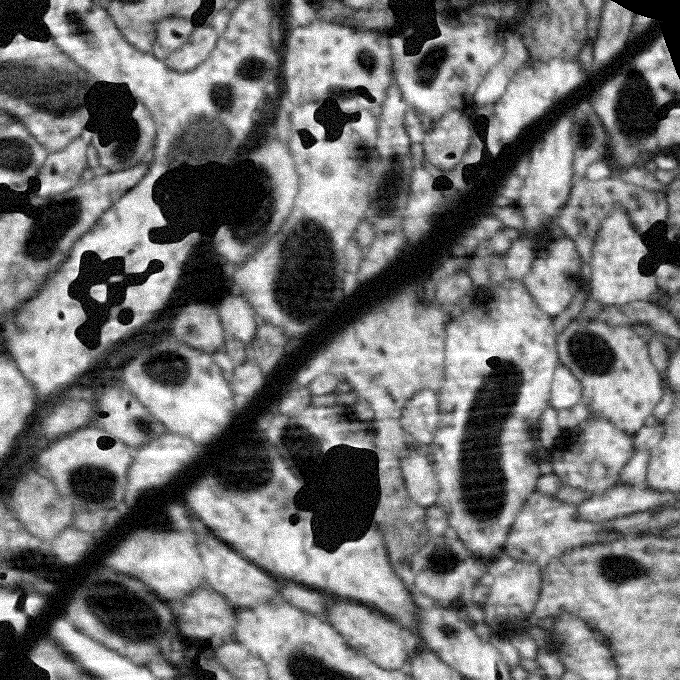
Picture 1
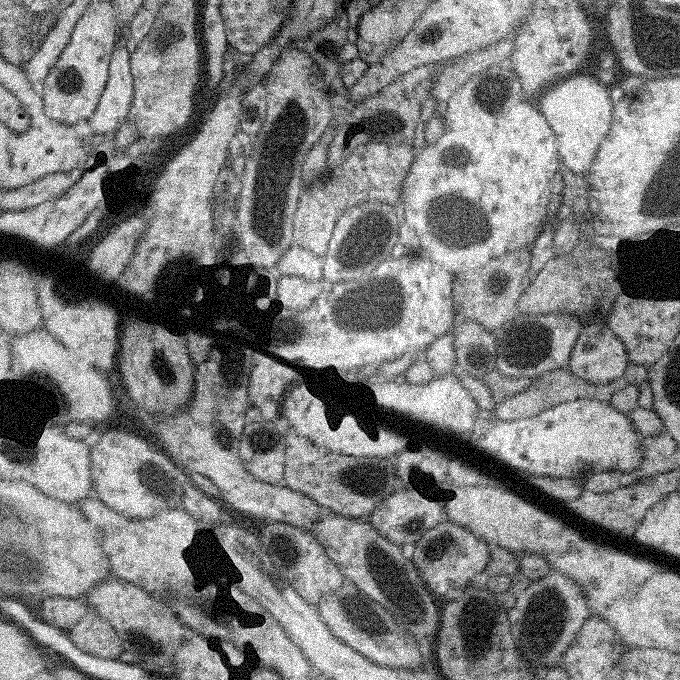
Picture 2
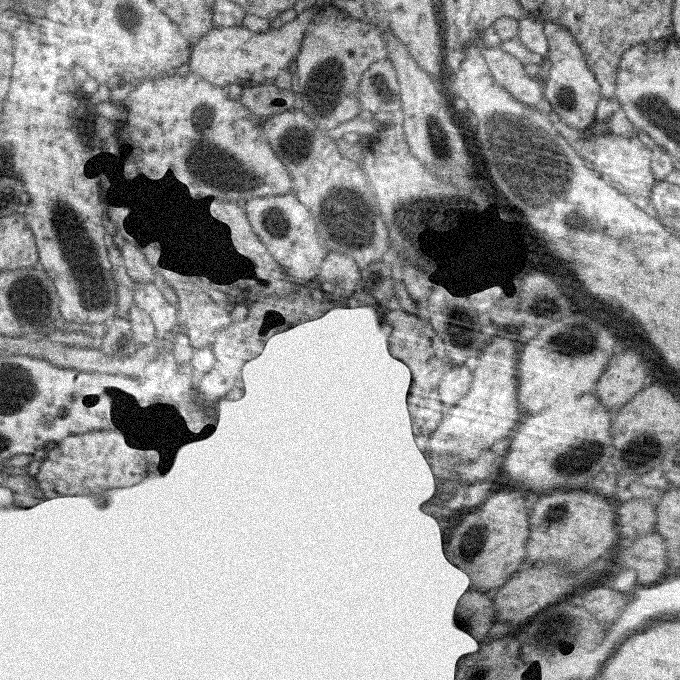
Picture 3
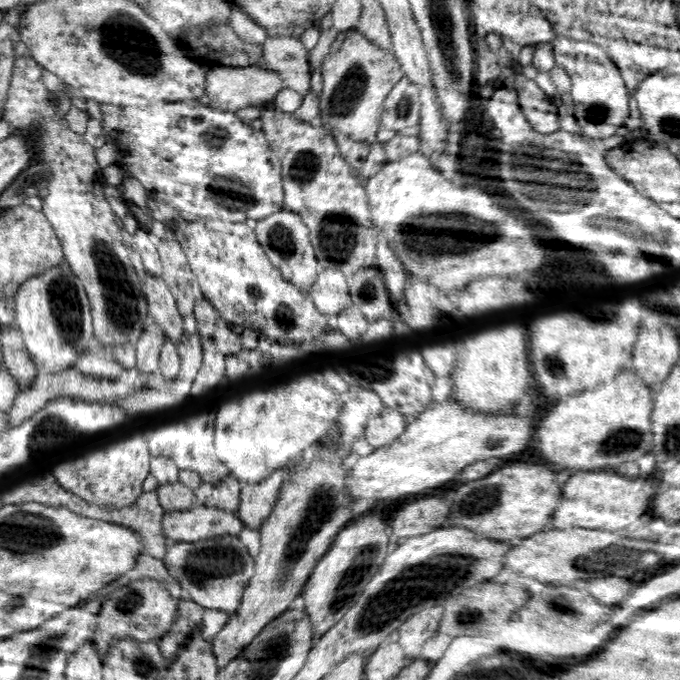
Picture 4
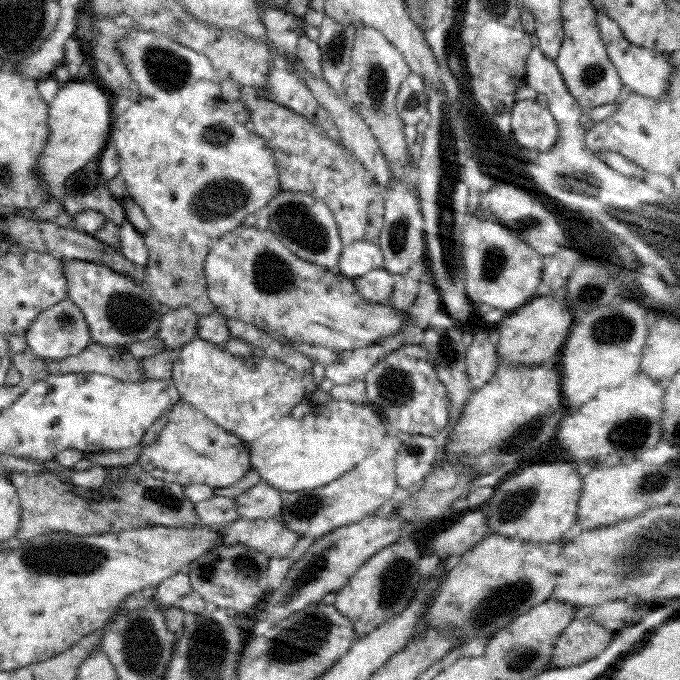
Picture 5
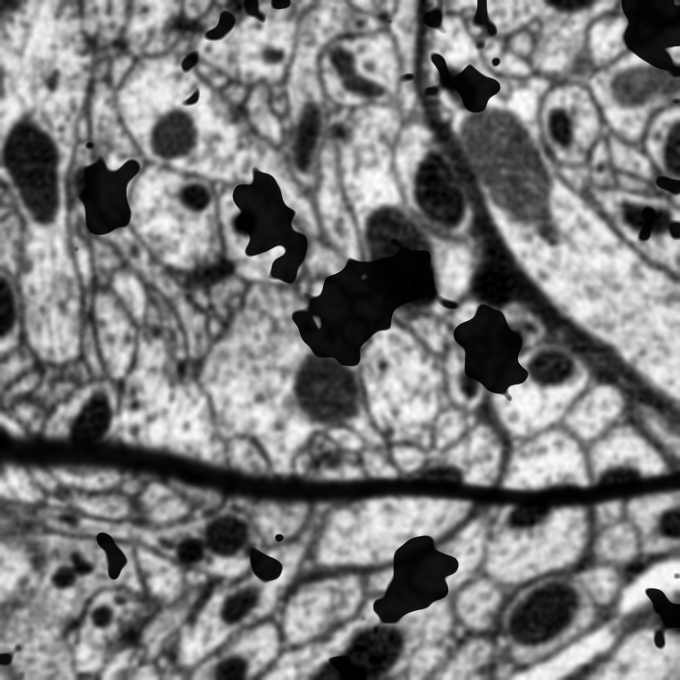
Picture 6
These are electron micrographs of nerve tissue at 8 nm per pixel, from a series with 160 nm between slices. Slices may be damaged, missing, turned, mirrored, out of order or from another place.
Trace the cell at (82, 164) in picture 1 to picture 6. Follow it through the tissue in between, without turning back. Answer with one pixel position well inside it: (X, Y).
(624, 156)

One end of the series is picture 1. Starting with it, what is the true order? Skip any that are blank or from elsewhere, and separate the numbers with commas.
1, 6, 3, 4, 5, 2

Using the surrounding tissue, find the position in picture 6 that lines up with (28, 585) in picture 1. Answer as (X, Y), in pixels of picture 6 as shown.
(677, 544)

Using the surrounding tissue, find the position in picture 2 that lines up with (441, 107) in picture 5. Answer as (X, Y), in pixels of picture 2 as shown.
(232, 119)

